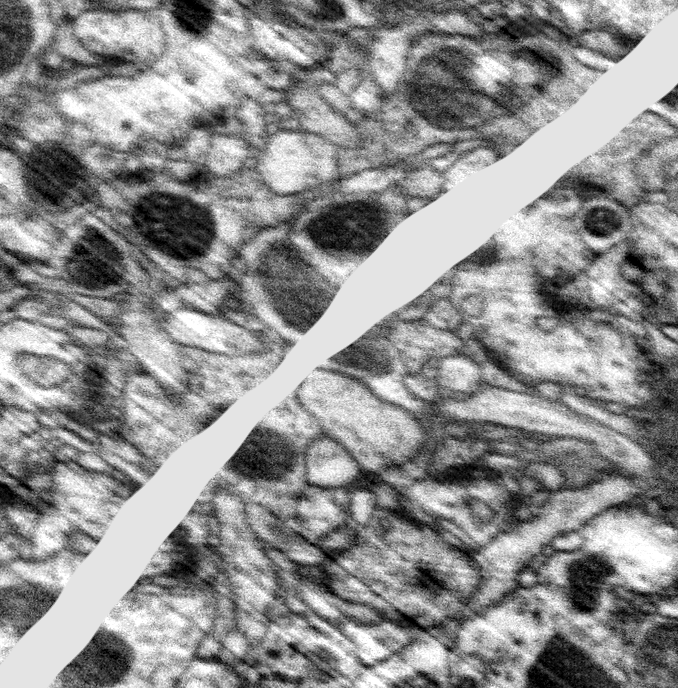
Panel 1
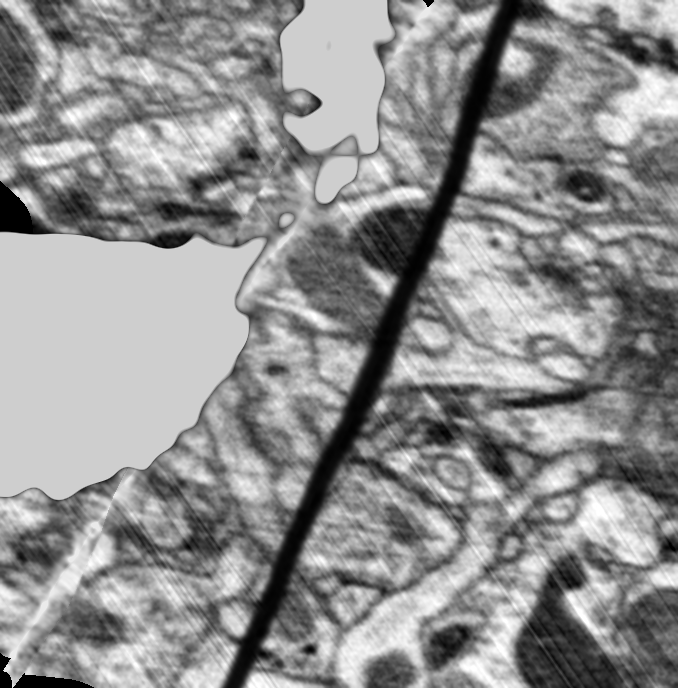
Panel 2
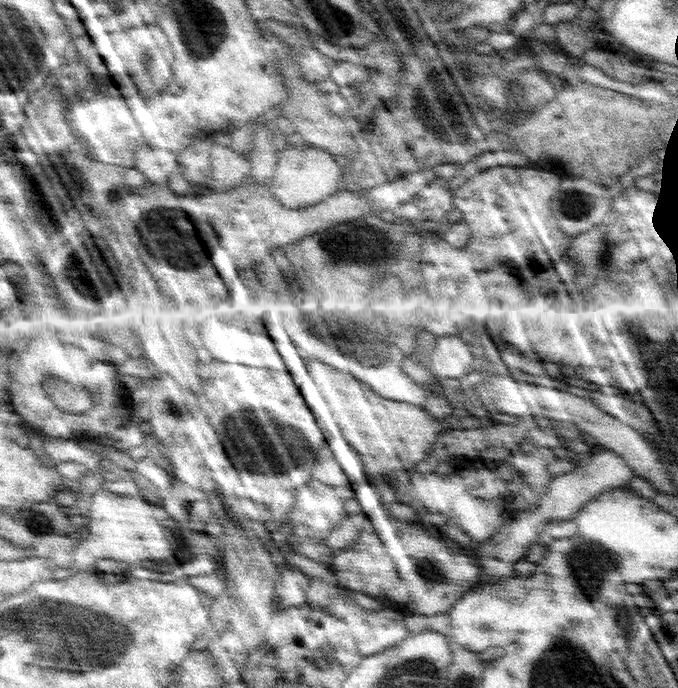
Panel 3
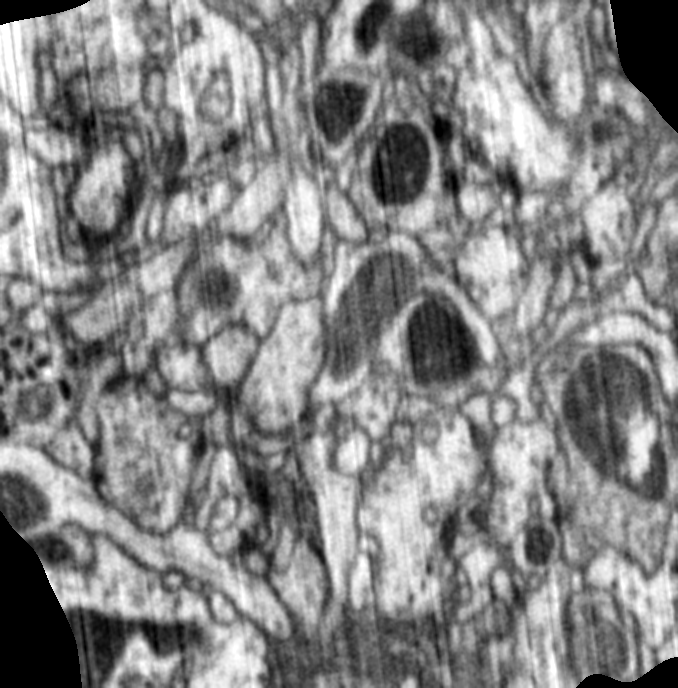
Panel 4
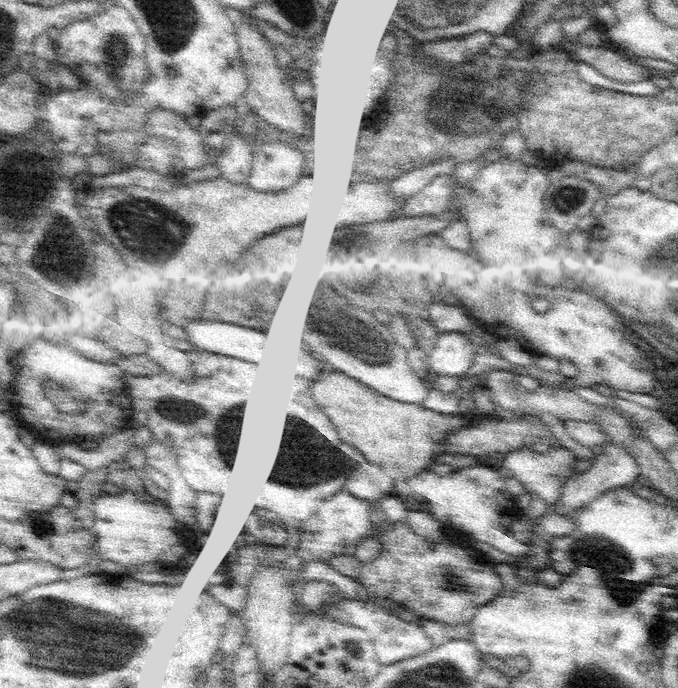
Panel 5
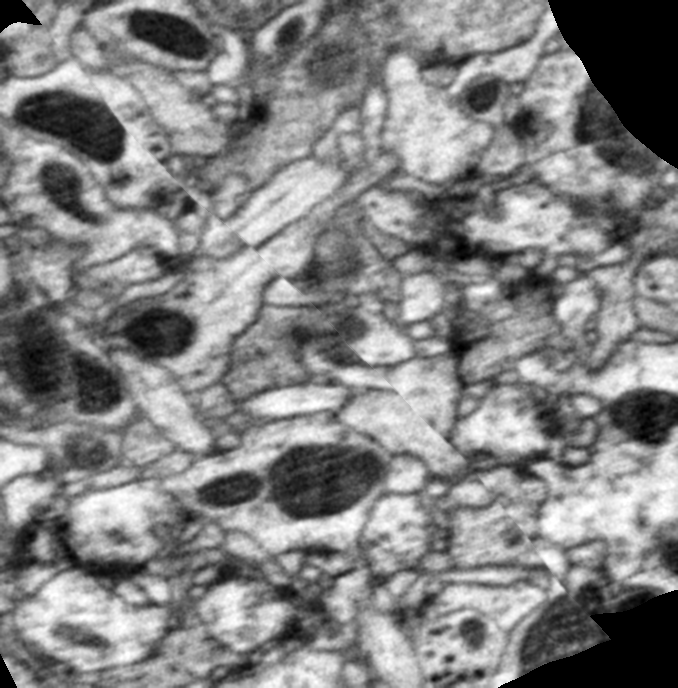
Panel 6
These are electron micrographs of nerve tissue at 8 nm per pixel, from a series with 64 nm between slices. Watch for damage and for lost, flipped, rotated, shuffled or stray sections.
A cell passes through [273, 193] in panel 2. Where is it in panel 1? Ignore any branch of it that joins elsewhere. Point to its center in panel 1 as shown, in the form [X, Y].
[226, 155]

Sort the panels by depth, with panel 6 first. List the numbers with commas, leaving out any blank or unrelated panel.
6, 5, 3, 1, 4, 2

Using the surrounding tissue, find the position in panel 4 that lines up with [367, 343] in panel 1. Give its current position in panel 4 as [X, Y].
[358, 354]

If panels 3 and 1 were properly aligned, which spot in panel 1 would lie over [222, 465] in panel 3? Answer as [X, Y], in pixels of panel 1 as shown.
[225, 478]

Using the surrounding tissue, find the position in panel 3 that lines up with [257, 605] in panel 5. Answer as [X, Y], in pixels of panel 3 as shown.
[238, 597]

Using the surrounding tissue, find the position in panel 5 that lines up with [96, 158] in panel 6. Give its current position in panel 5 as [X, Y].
[159, 42]

